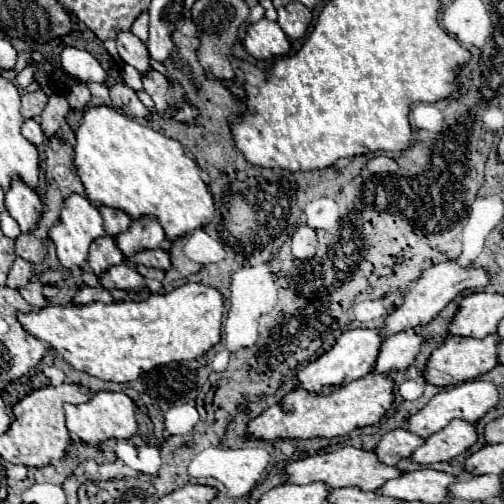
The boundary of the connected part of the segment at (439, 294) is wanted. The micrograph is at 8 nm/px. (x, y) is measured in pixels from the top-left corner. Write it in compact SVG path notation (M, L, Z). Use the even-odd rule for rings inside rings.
M446 261L446 263L438 263L434 267L430 267L428 271L424 271L416 281L414 287L410 287L406 291L406 295L402 297L400 305L396 307L394 313L390 313L380 329L380 333L384 337L396 335L400 331L406 329L416 329L422 327L426 323L430 323L432 319L436 319L440 315L440 311L462 291L466 289L474 289L474 287L484 287L488 283L488 273L484 269L464 269L460 265L456 265L456 261Z

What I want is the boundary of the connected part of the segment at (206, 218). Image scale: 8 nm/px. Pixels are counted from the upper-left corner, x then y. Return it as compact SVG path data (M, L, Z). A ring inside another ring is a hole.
M98 105L90 107L84 111L80 125L76 129L76 145L74 145L74 167L78 171L78 177L82 179L82 185L86 189L86 197L90 201L96 201L106 207L122 209L130 217L138 219L146 213L154 215L160 225L166 231L166 237L174 241L176 237L204 227L214 219L216 207L214 199L208 191L208 185L202 181L200 171L192 159L184 155L184 147L176 141L170 139L146 125L140 125L126 115L122 115L118 109L108 107L108 105Z

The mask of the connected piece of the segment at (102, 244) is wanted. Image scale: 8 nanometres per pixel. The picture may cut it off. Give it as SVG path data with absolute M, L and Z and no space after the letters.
M106 235L106 237L96 239L96 243L92 243L88 263L90 263L92 271L100 277L102 271L106 271L108 267L118 265L118 263L124 263L124 255L116 247L116 239L110 237L110 235Z

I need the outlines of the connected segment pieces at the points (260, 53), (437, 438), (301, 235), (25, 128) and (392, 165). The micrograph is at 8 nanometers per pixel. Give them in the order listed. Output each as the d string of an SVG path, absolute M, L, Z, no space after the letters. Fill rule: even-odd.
M260 19L246 27L244 45L250 55L256 59L270 59L278 55L286 55L290 49L290 41L284 35L282 27L276 21Z
M452 421L442 431L430 435L422 447L418 447L410 461L420 465L430 465L438 461L450 461L452 457L464 453L476 443L476 427L466 421Z
M300 225L296 227L294 235L292 235L292 253L298 259L310 259L316 253L316 231L308 225Z
M26 119L26 121L24 121L24 125L22 125L22 135L24 135L30 143L34 143L34 145L40 145L40 143L46 141L40 125L38 125L34 119Z
M386 155L372 157L372 159L368 161L366 167L368 167L368 171L372 175L383 173L394 174L398 171L398 165L396 165L396 161L394 161L394 159L390 159L390 157L386 157Z

